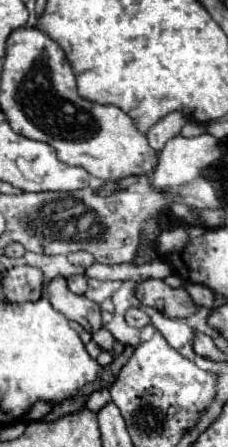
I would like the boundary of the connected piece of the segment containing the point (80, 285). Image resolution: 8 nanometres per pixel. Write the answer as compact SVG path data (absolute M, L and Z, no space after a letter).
M71 275L71 277L67 279L67 285L69 285L69 289L71 289L73 293L83 295L83 293L87 291L87 277L85 277L85 275Z

